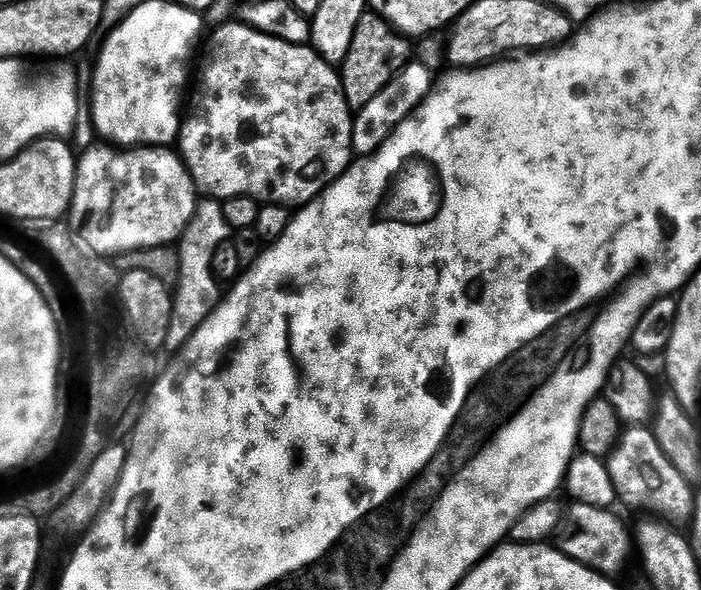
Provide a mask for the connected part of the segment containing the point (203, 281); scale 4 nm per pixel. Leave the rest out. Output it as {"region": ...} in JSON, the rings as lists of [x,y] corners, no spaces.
{"region":[[[204,198],[197,203],[194,218],[186,226],[178,241],[178,259],[180,262],[180,276],[174,285],[172,298],[172,321],[170,330],[166,334],[164,348],[175,354],[206,322],[206,318],[220,305],[222,288],[216,285],[216,276],[212,273],[212,263],[216,260],[216,251],[230,240],[230,229],[226,222],[226,214],[222,214],[221,201]]]}

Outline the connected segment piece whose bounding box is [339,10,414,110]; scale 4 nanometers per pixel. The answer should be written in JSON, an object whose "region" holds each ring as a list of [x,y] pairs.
{"region":[[[371,10],[364,12],[358,22],[358,30],[354,30],[354,42],[350,42],[350,50],[339,69],[348,107],[359,110],[366,106],[366,102],[372,101],[410,63],[413,56],[414,48],[409,37],[397,32],[378,13]]]}

